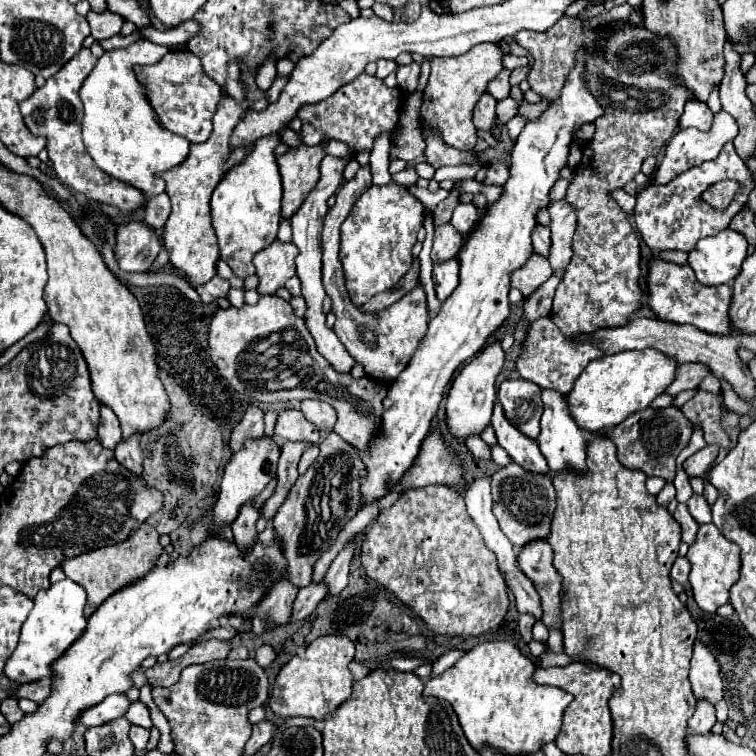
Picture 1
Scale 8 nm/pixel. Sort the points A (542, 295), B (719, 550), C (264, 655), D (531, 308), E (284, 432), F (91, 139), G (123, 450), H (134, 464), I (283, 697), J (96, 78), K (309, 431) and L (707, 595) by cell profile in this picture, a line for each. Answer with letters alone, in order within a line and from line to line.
A D
B L
C
E K
F J
G H
I

